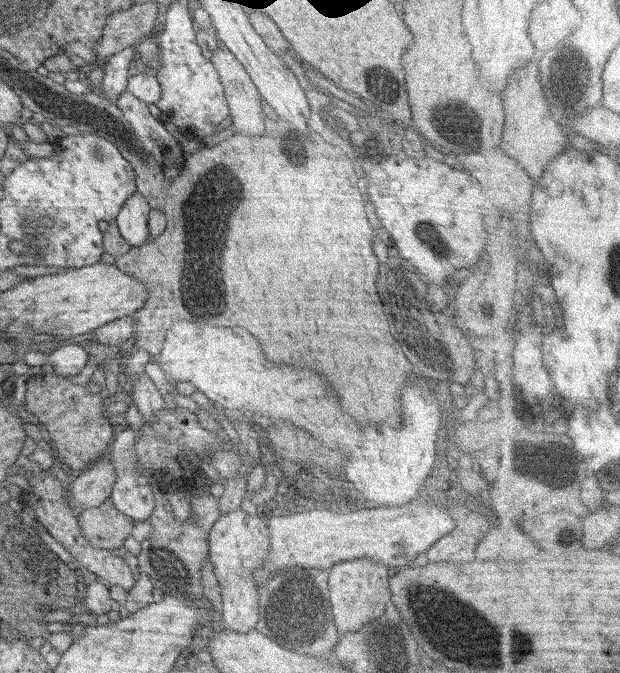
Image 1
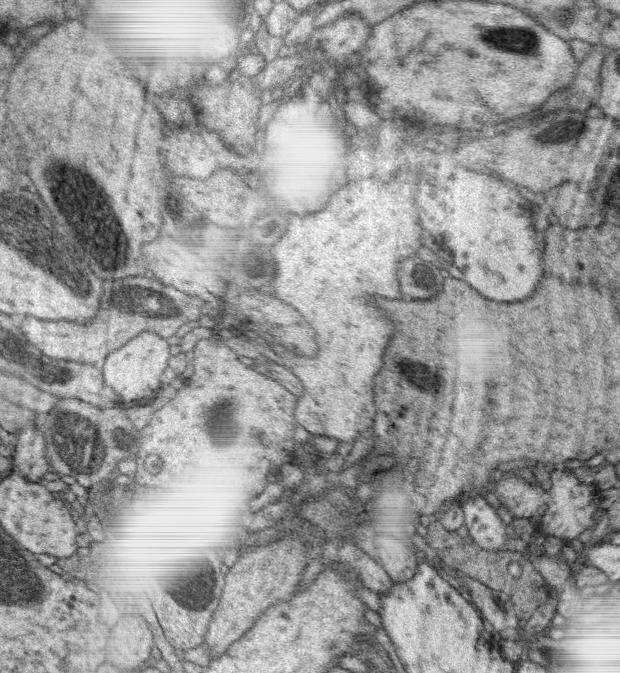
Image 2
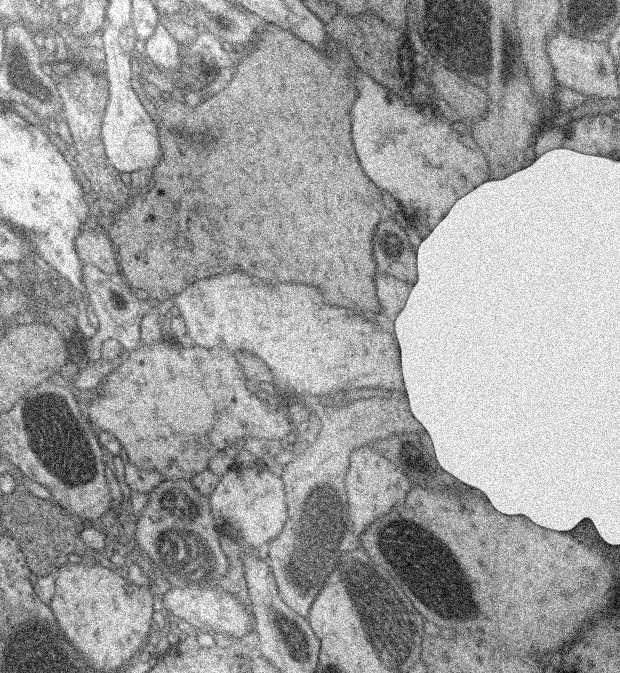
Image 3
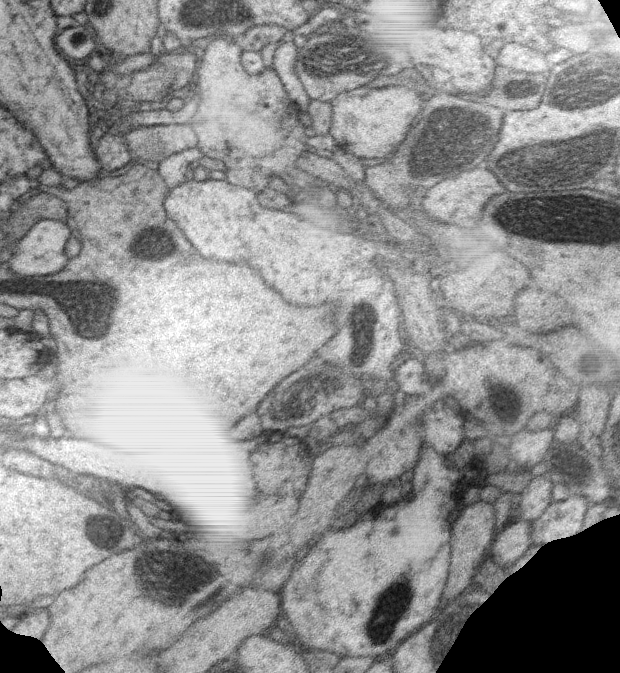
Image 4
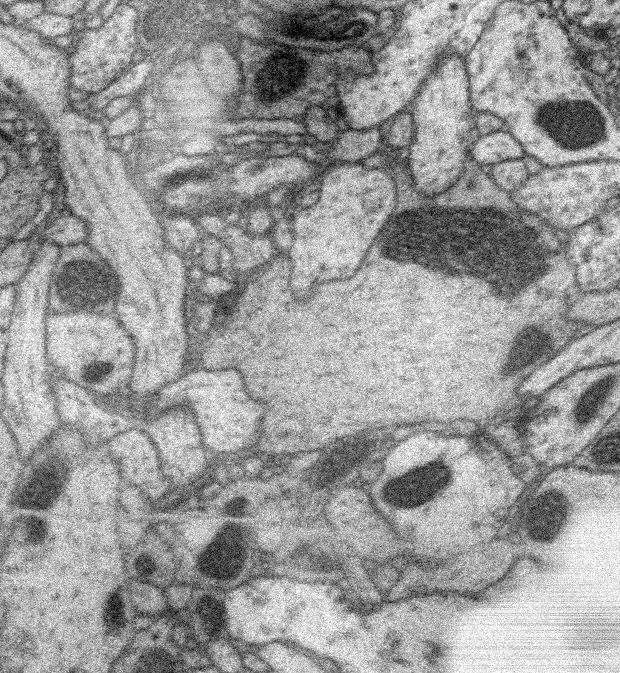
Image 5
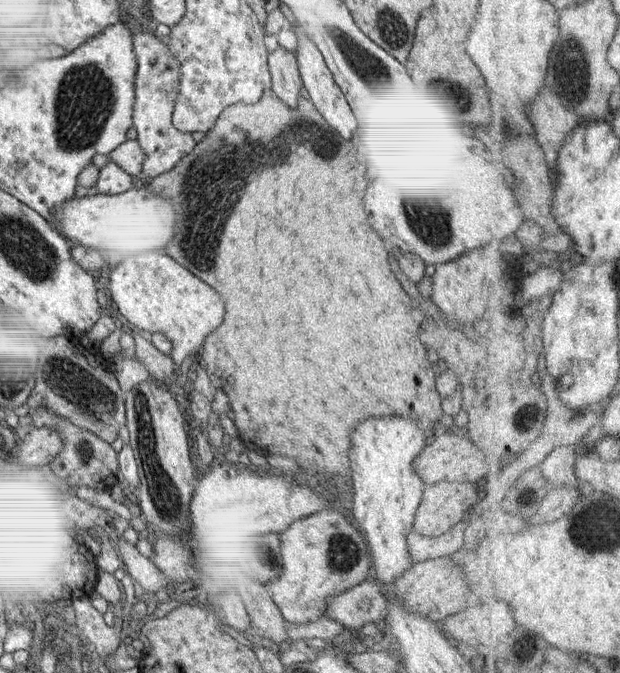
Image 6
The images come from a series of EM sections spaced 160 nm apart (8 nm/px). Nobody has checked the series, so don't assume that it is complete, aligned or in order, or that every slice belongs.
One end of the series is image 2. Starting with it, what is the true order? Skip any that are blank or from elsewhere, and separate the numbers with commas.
2, 3, 4, 1, 5, 6

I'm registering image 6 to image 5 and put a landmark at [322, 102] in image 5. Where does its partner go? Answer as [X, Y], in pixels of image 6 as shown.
[78, 341]

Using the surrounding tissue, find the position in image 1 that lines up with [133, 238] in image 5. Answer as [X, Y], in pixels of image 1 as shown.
[237, 569]

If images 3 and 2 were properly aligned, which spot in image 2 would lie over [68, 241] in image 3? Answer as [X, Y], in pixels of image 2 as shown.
[390, 577]

